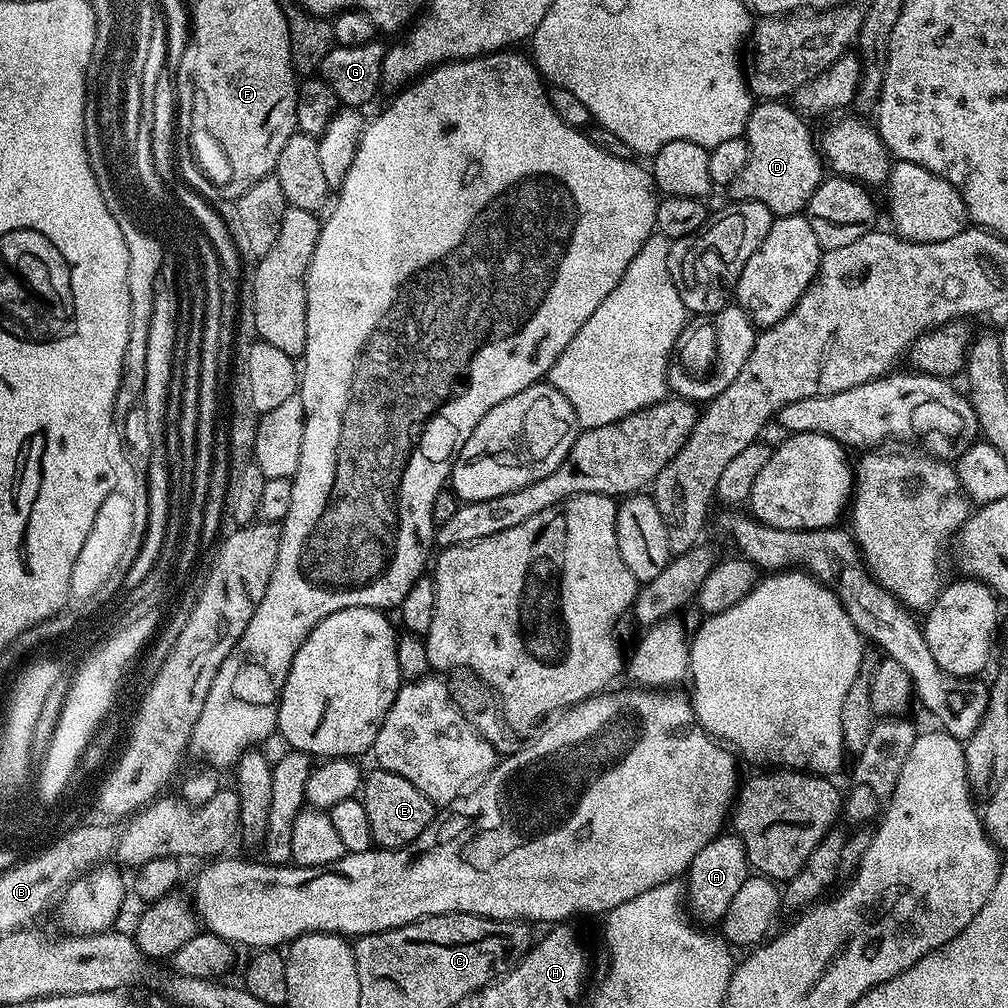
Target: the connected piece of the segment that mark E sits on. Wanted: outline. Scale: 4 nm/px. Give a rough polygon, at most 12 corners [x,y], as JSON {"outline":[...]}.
{"outline":[[381,767],[362,799],[373,841],[415,844],[434,806],[418,786]]}

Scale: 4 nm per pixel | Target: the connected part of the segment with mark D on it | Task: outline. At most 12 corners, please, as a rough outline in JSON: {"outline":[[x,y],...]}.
{"outline":[[757,103],[733,201],[801,215],[826,176],[801,113]]}

